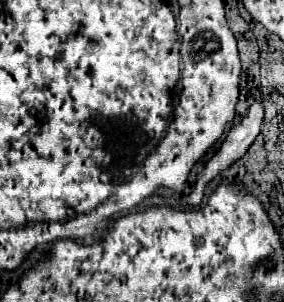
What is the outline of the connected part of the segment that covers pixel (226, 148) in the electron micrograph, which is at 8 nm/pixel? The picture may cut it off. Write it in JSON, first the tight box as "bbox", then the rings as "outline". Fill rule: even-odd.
{"bbox":[187,102,263,208],"outline":[[[259,102],[251,104],[249,114],[231,128],[231,132],[227,134],[225,142],[217,148],[217,152],[207,160],[203,172],[197,178],[197,184],[193,188],[193,192],[187,196],[187,204],[197,208],[203,200],[203,192],[205,186],[221,176],[221,172],[225,172],[231,164],[235,164],[237,160],[241,160],[245,156],[245,152],[249,150],[249,146],[253,144],[253,140],[257,138],[257,134],[261,132],[261,122],[263,122],[263,106]]]}

